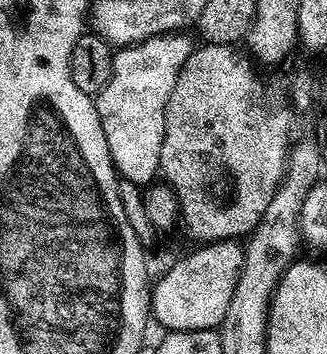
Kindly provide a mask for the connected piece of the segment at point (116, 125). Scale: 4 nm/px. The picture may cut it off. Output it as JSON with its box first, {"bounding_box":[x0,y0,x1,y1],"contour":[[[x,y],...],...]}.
{"bounding_box":[96,30,196,185],"contour":[[[182,30],[165,32],[162,36],[153,36],[138,44],[115,51],[112,78],[108,86],[104,86],[104,90],[96,97],[100,126],[104,126],[104,138],[108,142],[108,150],[114,167],[121,179],[130,180],[133,184],[149,185],[159,175],[158,163],[160,162],[160,146],[164,142],[164,118],[168,98],[176,86],[176,78],[184,62],[188,62],[188,58],[196,47],[195,41],[190,41],[186,35],[187,33]]]}

